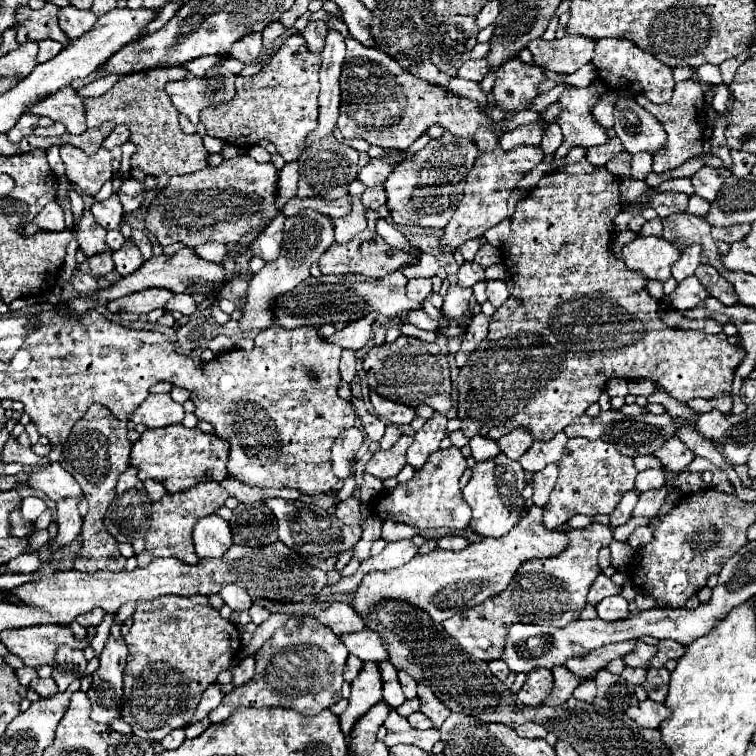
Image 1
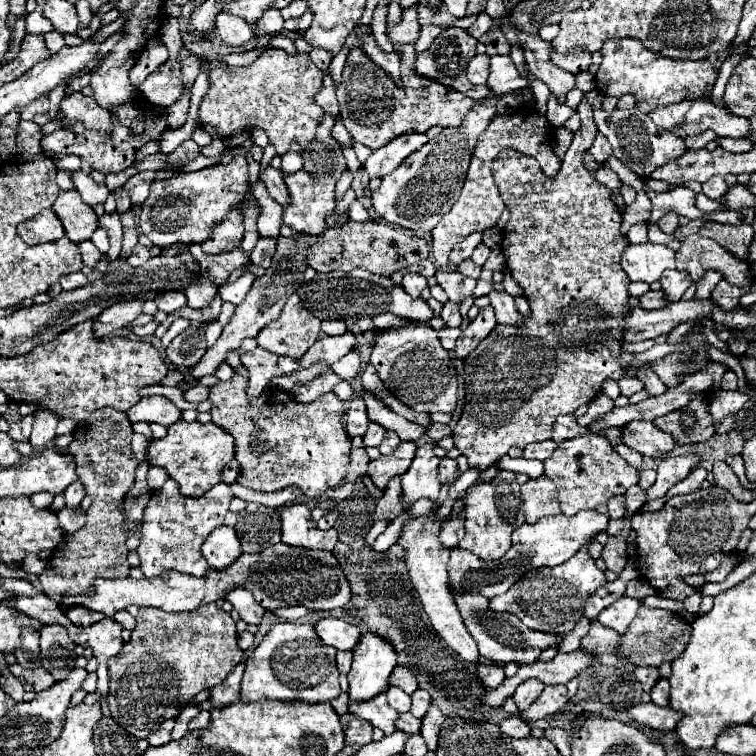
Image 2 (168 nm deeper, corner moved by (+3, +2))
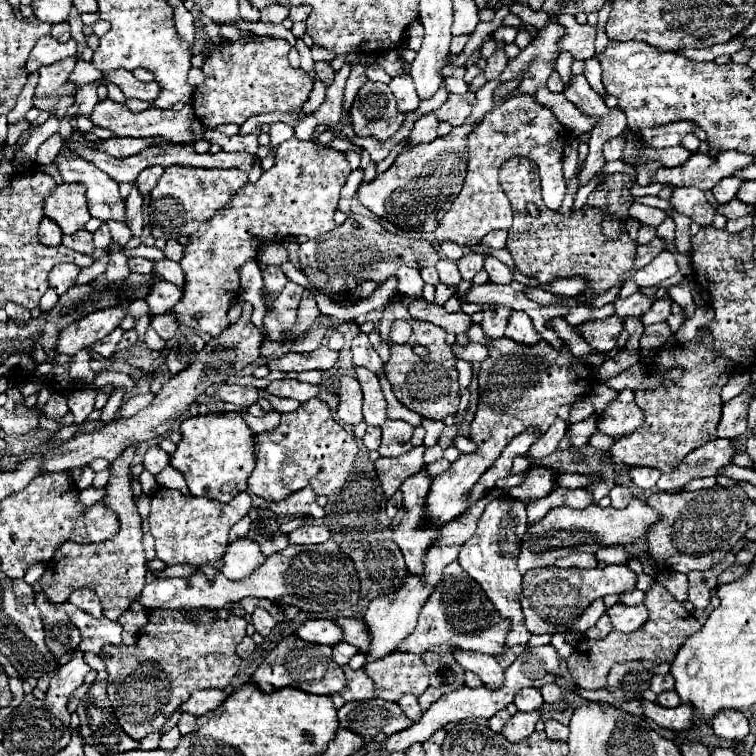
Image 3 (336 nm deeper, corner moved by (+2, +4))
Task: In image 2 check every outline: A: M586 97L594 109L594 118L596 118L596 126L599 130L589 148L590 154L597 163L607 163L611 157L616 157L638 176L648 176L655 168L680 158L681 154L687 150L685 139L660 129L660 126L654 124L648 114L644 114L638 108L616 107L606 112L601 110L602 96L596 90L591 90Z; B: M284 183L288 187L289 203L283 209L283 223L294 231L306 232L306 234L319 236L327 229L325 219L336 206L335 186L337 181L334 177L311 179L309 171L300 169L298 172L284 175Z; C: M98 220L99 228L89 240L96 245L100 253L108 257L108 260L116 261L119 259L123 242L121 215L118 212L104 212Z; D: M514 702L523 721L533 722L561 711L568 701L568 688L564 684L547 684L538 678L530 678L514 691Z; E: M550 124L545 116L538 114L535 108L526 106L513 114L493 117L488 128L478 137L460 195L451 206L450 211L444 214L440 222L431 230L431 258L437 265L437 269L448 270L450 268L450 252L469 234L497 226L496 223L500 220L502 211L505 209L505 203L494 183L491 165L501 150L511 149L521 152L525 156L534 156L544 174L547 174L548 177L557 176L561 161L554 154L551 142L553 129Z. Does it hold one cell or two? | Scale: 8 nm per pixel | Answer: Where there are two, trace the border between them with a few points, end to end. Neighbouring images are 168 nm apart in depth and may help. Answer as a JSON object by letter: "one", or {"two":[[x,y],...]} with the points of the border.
{"A":{"two":[[598,131],[611,145],[613,156]]},"B":"one","C":{"two":[[99,227],[107,233],[108,237],[108,248],[105,254]]},"D":{"two":[[545,685],[537,698],[521,713]]},"E":"one"}

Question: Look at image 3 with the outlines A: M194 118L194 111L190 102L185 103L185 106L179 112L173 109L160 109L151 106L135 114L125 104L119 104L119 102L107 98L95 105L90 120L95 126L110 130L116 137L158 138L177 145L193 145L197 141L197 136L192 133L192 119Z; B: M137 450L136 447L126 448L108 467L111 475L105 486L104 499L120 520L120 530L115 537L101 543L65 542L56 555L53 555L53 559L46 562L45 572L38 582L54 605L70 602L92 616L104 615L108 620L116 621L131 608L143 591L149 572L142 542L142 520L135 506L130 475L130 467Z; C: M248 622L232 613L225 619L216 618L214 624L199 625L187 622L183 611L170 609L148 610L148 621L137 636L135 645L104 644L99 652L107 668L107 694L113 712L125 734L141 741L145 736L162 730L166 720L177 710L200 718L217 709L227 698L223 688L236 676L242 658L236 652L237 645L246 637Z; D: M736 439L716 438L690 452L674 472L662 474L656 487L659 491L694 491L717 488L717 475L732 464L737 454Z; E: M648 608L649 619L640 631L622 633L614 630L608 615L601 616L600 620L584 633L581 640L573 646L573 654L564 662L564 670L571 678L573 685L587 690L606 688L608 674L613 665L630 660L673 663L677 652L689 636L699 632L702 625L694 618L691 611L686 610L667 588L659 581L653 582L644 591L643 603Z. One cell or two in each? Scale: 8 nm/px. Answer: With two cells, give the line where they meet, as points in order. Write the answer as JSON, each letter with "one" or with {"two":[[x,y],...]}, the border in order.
{"A":"one","B":{"two":[[68,601],[67,598],[76,589],[88,587],[97,594],[103,614]]},"C":{"two":[[222,689],[205,688],[196,690],[177,708]]},"D":{"two":[[715,476],[705,475],[703,477],[696,477],[683,488],[684,490]]},"E":{"two":[[613,628],[605,637],[600,639],[591,639],[584,635]]}}

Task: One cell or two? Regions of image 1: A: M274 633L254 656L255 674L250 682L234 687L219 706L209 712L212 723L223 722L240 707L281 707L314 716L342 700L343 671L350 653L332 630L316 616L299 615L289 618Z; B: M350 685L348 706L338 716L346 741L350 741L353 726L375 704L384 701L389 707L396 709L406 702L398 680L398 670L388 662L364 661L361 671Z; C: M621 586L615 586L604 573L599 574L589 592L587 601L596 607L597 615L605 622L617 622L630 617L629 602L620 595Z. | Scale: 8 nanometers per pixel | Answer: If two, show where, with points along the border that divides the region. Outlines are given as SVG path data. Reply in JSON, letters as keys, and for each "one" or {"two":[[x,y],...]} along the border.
{"A":"one","B":{"two":[[379,663],[379,675],[382,681],[382,700]]},"C":{"two":[[619,595],[608,595],[601,599],[596,604],[596,607]]}}

